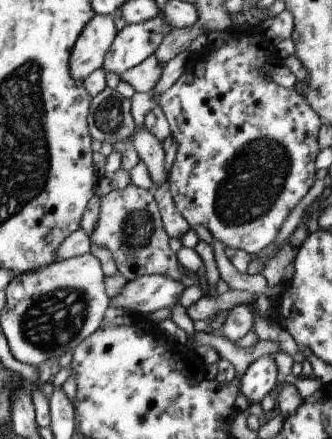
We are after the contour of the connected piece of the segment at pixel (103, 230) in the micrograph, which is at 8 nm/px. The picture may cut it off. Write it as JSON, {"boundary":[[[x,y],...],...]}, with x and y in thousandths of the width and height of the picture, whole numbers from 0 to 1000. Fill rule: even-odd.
{"boundary":[[[383,419],[370,431],[331,435],[301,449],[298,494],[286,503],[286,522],[268,535],[274,558],[316,563],[334,581],[349,617],[380,640],[413,636],[443,624],[488,626],[557,647],[554,661],[575,658],[599,645],[590,622],[557,617],[539,601],[503,549],[503,531],[488,515],[470,458],[452,433]]]}

